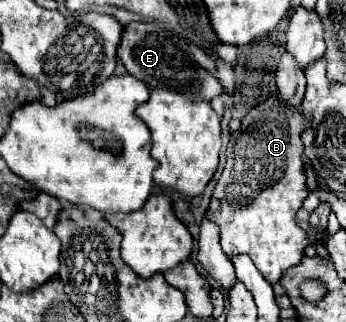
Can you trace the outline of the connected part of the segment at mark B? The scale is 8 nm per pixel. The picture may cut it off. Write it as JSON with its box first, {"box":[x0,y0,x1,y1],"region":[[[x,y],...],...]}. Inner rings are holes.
{"box":[209,94,313,284],"region":[[[279,94],[255,106],[241,120],[241,128],[235,132],[235,146],[227,146],[225,170],[213,190],[213,198],[209,206],[209,220],[217,222],[221,228],[223,252],[227,256],[241,252],[249,254],[257,270],[271,284],[277,284],[287,268],[299,264],[305,248],[313,242],[313,238],[309,238],[295,222],[295,212],[301,208],[303,200],[309,194],[309,186],[305,184],[305,172],[301,172],[301,168],[305,168],[305,158],[303,158],[305,148],[301,134],[307,128],[311,128],[311,120],[309,116],[305,116],[303,108],[285,108],[285,104],[281,104]]]}

